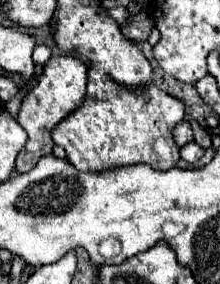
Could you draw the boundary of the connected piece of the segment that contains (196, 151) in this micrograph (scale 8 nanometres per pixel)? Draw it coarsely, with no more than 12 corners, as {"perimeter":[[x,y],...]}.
{"perimeter":[[190,141],[180,149],[180,157],[188,163],[200,161],[204,147]]}

